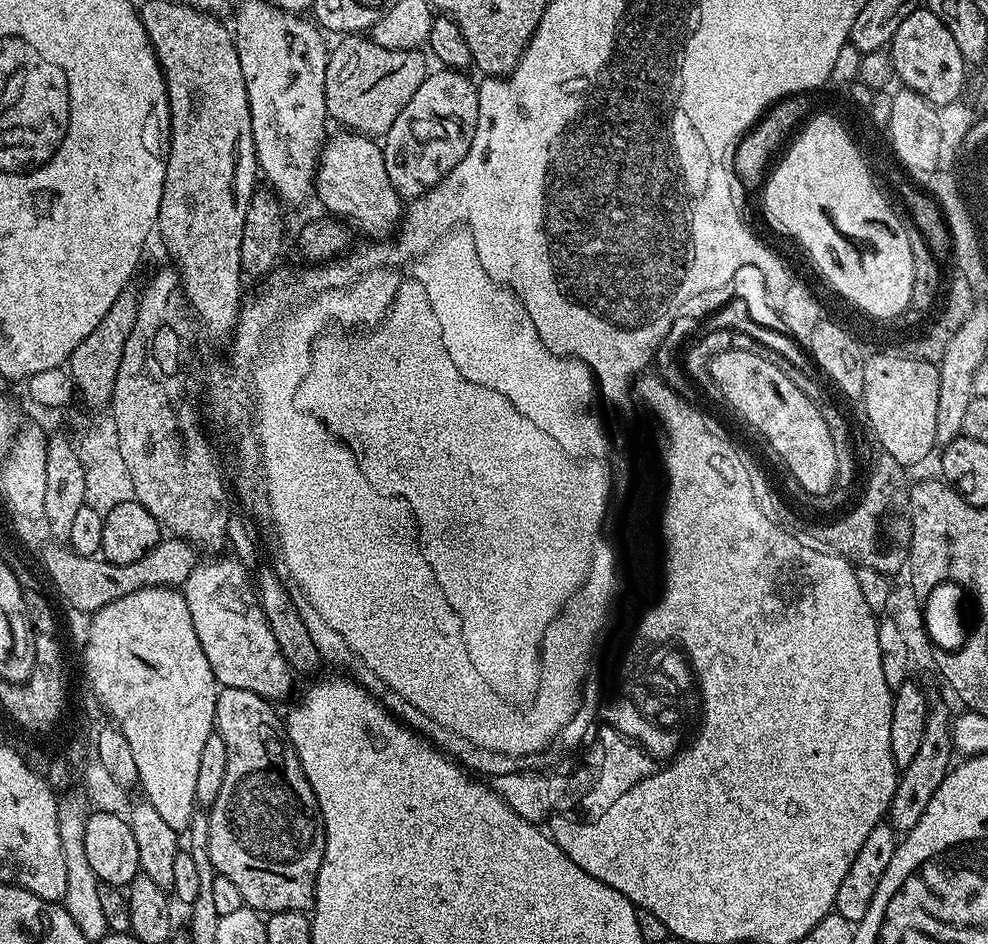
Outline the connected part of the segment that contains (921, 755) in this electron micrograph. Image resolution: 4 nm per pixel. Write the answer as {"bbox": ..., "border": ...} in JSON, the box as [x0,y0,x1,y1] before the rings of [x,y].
{"bbox":[887,703,954,834],"border":[[[933,703],[926,718],[926,731],[922,734],[922,743],[918,754],[899,773],[896,781],[896,793],[888,807],[887,823],[898,834],[906,834],[918,826],[922,814],[926,814],[926,806],[930,806],[930,798],[934,798],[934,790],[942,786],[953,767],[954,749],[952,746],[952,720],[948,716],[948,708],[944,704]]]}

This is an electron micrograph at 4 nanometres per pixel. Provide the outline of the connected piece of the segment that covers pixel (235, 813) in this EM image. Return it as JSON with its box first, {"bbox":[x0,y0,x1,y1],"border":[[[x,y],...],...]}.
{"bbox":[208,688,324,914],"border":[[[220,688],[216,694],[216,727],[215,731],[220,733],[220,737],[222,738],[222,742],[226,742],[226,778],[222,781],[222,790],[218,790],[218,798],[214,803],[212,803],[212,807],[208,812],[209,818],[209,856],[210,860],[213,863],[214,868],[217,873],[221,876],[225,876],[226,878],[230,878],[230,882],[234,882],[234,886],[238,886],[238,891],[242,893],[242,898],[244,899],[245,905],[254,909],[255,912],[261,914],[271,914],[273,912],[303,912],[307,913],[309,909],[311,909],[312,905],[316,902],[316,879],[318,878],[318,870],[322,866],[322,858],[324,857],[324,823],[322,822],[322,818],[320,817],[320,807],[318,806],[318,802],[314,798],[314,790],[310,790],[310,782],[306,778],[306,774],[302,770],[302,766],[298,762],[298,758],[296,757],[296,751],[292,749],[292,745],[288,743],[286,739],[285,729],[282,727],[282,720],[276,717],[276,712],[271,703],[269,701],[263,700],[258,694],[254,694],[250,690],[238,690],[237,688]]]}

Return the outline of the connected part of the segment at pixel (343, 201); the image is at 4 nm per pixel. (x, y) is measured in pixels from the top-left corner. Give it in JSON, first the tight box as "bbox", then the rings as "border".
{"bbox":[314,130,402,238],"border":[[[340,130],[320,149],[314,196],[320,199],[325,213],[372,236],[368,238],[391,237],[402,219],[402,197],[390,182],[390,174],[386,174],[384,149],[373,137],[359,132]]]}

